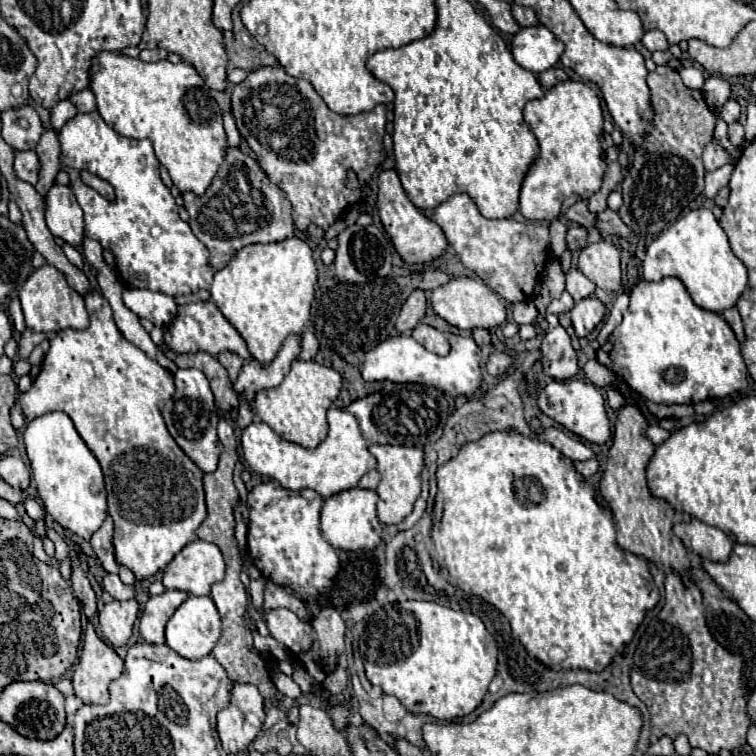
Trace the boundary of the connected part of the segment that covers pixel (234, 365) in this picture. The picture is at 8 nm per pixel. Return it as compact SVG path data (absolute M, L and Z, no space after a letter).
M221 352L221 354L217 356L217 360L219 360L219 362L223 364L223 368L227 370L229 380L235 382L235 380L237 380L237 374L239 374L239 370L241 370L241 366L243 366L243 360L241 360L237 354L233 354L233 352Z

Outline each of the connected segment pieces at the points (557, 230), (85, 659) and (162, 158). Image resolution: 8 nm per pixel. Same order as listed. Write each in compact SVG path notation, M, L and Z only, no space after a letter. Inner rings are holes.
M555 220L549 224L549 232L551 232L551 250L561 256L565 252L565 234L567 234L567 226L561 220Z
M87 626L85 640L83 640L83 652L79 658L77 668L73 670L73 688L75 696L83 700L83 704L107 704L109 702L109 682L117 678L123 670L123 660L115 654L113 648L109 648L101 638L97 638L93 626Z
M99 52L91 60L89 88L97 98L97 110L107 126L111 126L121 136L149 138L153 142L157 160L169 170L173 184L181 192L193 190L195 194L203 194L207 190L209 182L215 178L225 158L227 136L221 122L221 108L215 102L215 114L213 114L213 100L205 90L205 82L193 70L191 64L185 62L171 64L169 60L143 62L139 58L131 58L121 52Z

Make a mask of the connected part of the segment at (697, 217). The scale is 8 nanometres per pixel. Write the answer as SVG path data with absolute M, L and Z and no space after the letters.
M707 208L684 213L647 246L643 278L657 282L665 276L679 278L691 294L693 302L711 312L723 312L729 306L735 306L737 298L747 286L745 264L733 254L725 230Z

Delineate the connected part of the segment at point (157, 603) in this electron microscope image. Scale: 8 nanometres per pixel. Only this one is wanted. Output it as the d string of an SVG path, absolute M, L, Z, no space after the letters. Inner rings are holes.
M165 590L163 594L151 596L139 620L141 638L149 644L163 644L165 624L185 600L187 600L187 594L181 590Z

